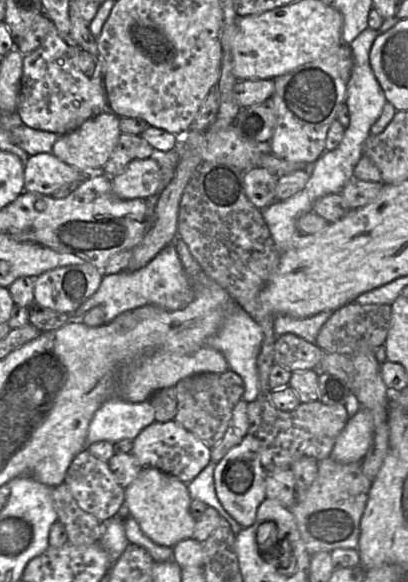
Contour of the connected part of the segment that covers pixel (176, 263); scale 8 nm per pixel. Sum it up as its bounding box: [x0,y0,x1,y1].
[68,243,190,324]

